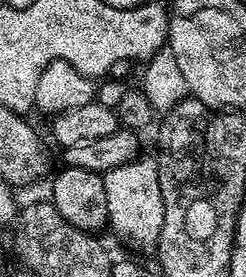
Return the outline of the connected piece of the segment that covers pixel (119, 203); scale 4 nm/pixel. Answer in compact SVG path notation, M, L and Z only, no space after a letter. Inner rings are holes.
M137 156L134 161L118 164L102 175L108 201L107 221L140 242L155 243L164 223L164 201L158 180L158 162L155 157Z

